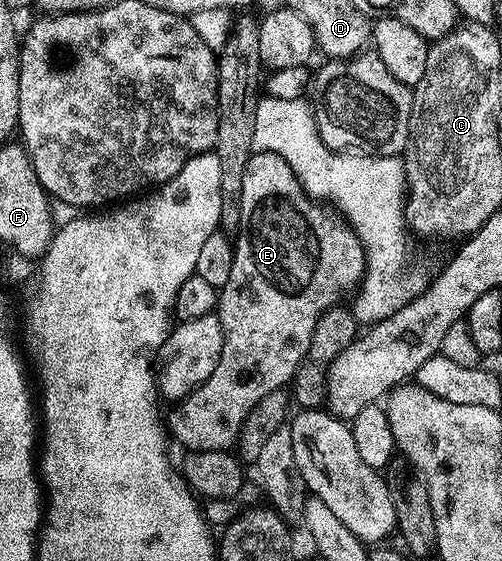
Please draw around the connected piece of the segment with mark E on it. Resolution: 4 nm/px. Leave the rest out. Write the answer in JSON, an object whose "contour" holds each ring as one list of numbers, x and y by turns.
{"contour":[[252,152,241,179,237,236,233,241,235,254,229,283,217,293,217,316,223,325,219,362,205,383,176,404,179,406,171,413,171,425,169,421,170,436,174,440,176,437,187,451,230,450,241,436,249,411,253,411,269,391,292,384,295,372,307,360,317,319,321,319,325,311,346,302,343,300,360,288,367,271,367,250,351,222,334,208,316,203,281,155]]}

